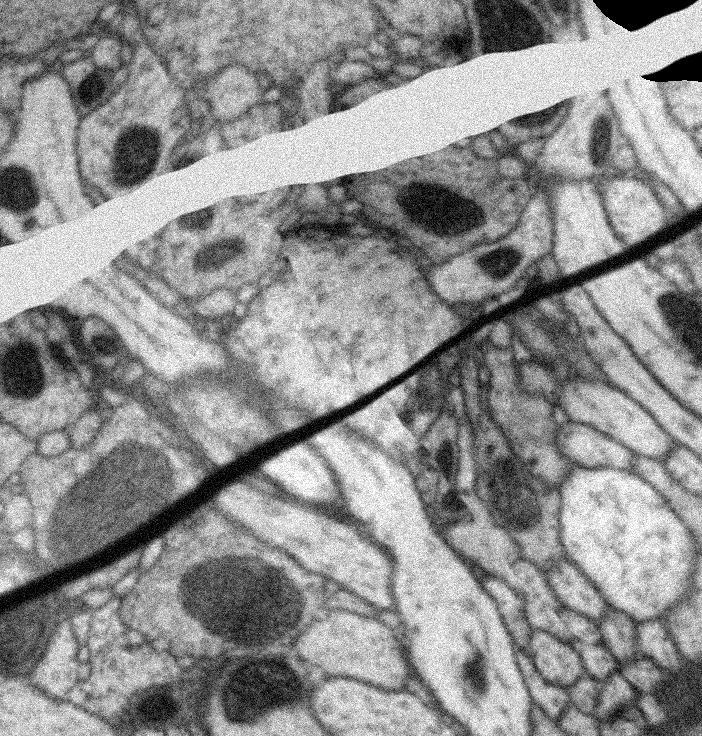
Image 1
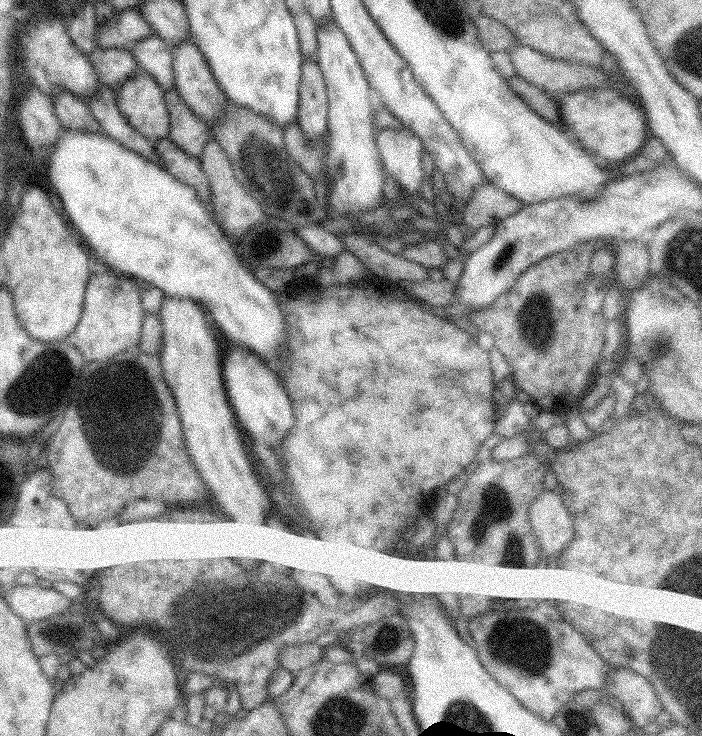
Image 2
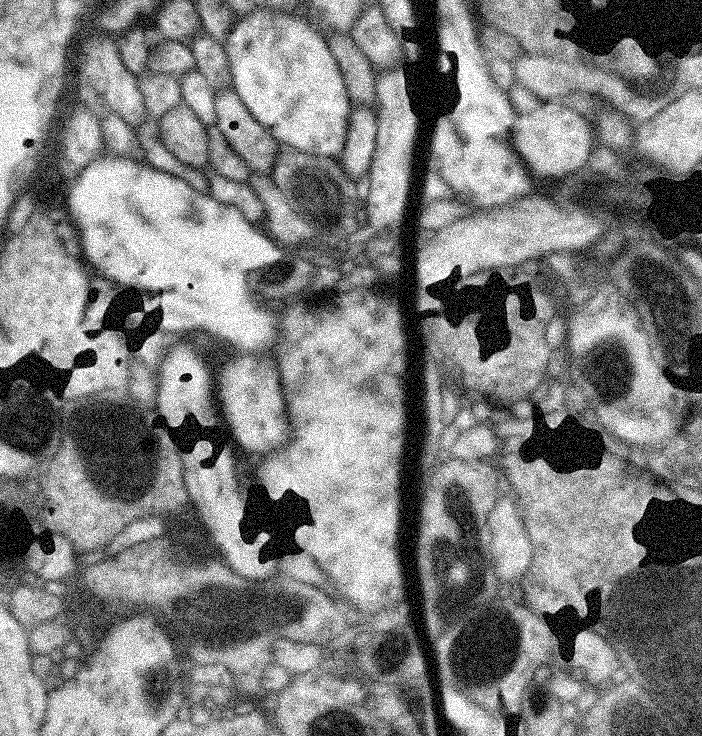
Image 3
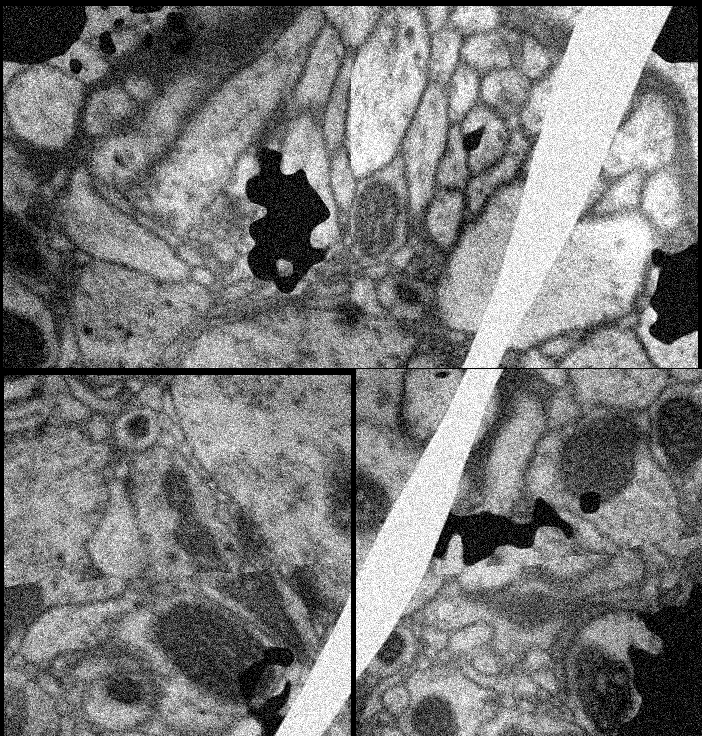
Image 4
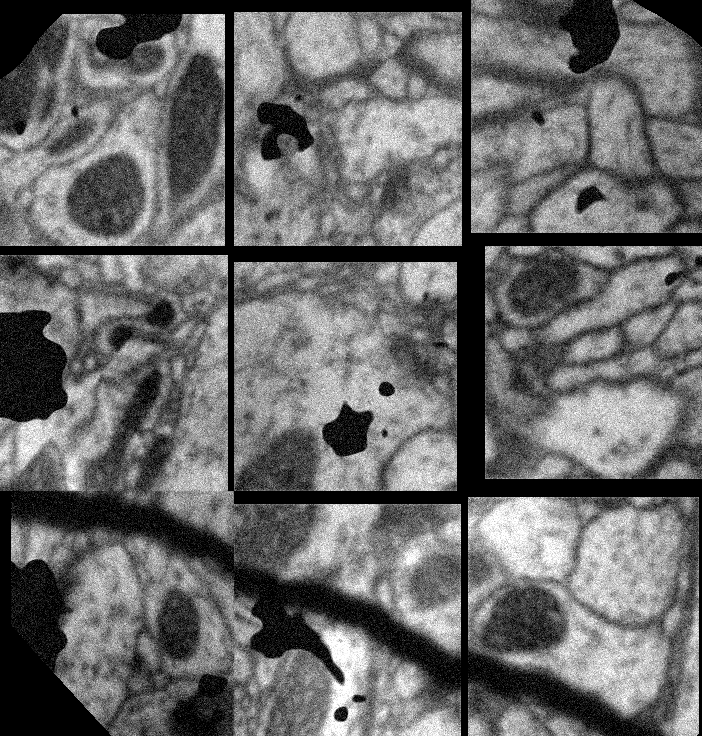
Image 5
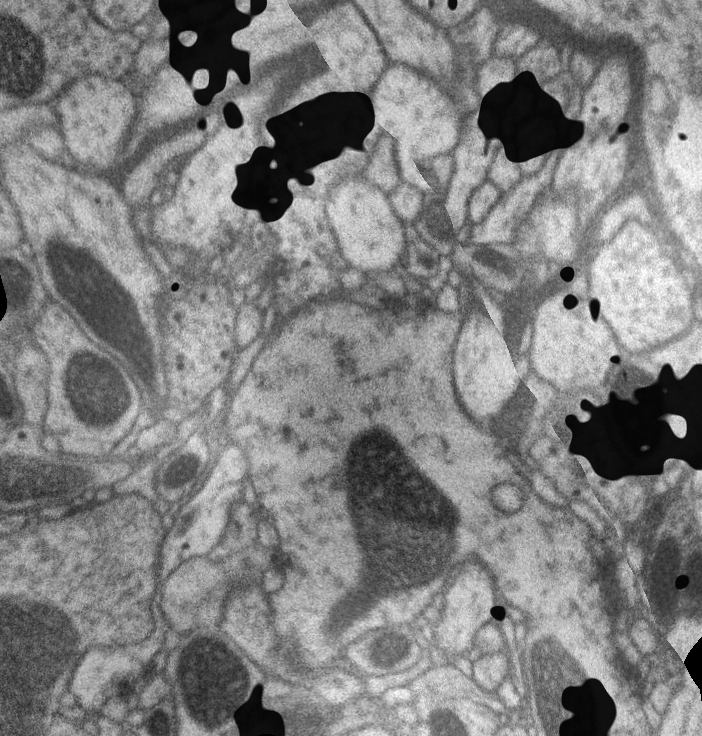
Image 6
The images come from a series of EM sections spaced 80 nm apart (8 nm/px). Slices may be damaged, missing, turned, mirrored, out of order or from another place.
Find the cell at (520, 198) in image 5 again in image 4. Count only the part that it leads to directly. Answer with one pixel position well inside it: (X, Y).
(335, 121)

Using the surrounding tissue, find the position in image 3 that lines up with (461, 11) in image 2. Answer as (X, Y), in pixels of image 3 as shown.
(467, 19)

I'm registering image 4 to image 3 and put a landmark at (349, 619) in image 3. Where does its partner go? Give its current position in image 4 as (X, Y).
(416, 615)

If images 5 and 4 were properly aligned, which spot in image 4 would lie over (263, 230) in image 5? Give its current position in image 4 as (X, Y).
(142, 316)

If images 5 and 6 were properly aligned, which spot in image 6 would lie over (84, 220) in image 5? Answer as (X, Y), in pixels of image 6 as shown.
(99, 422)

